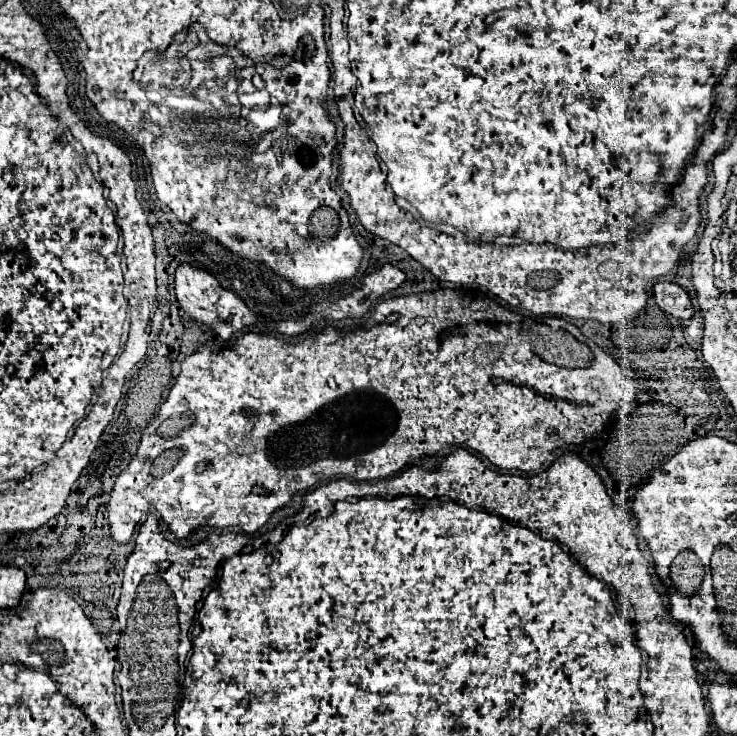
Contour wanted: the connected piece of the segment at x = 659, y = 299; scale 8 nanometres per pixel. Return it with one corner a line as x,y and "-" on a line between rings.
674,282
654,284
654,300
666,314
672,314
676,318
692,318
694,314
690,294
680,284

